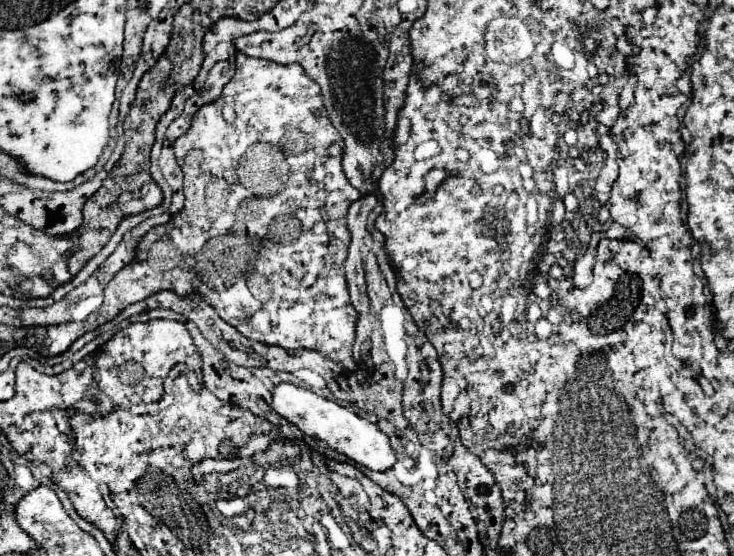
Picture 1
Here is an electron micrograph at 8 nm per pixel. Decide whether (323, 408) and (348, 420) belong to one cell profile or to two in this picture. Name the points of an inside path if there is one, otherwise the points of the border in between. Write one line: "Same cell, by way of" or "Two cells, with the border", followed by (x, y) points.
Same cell, by way of (336, 412)

